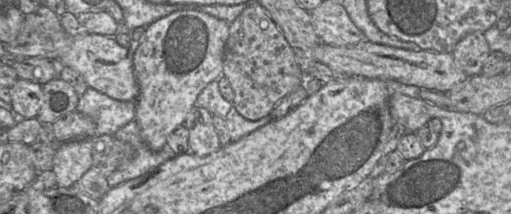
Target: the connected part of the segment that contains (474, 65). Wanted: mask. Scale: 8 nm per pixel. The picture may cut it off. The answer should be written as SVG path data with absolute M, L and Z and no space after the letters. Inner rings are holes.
M477 31L463 37L453 49L452 56L468 76L475 76L482 73L490 52L484 34Z

